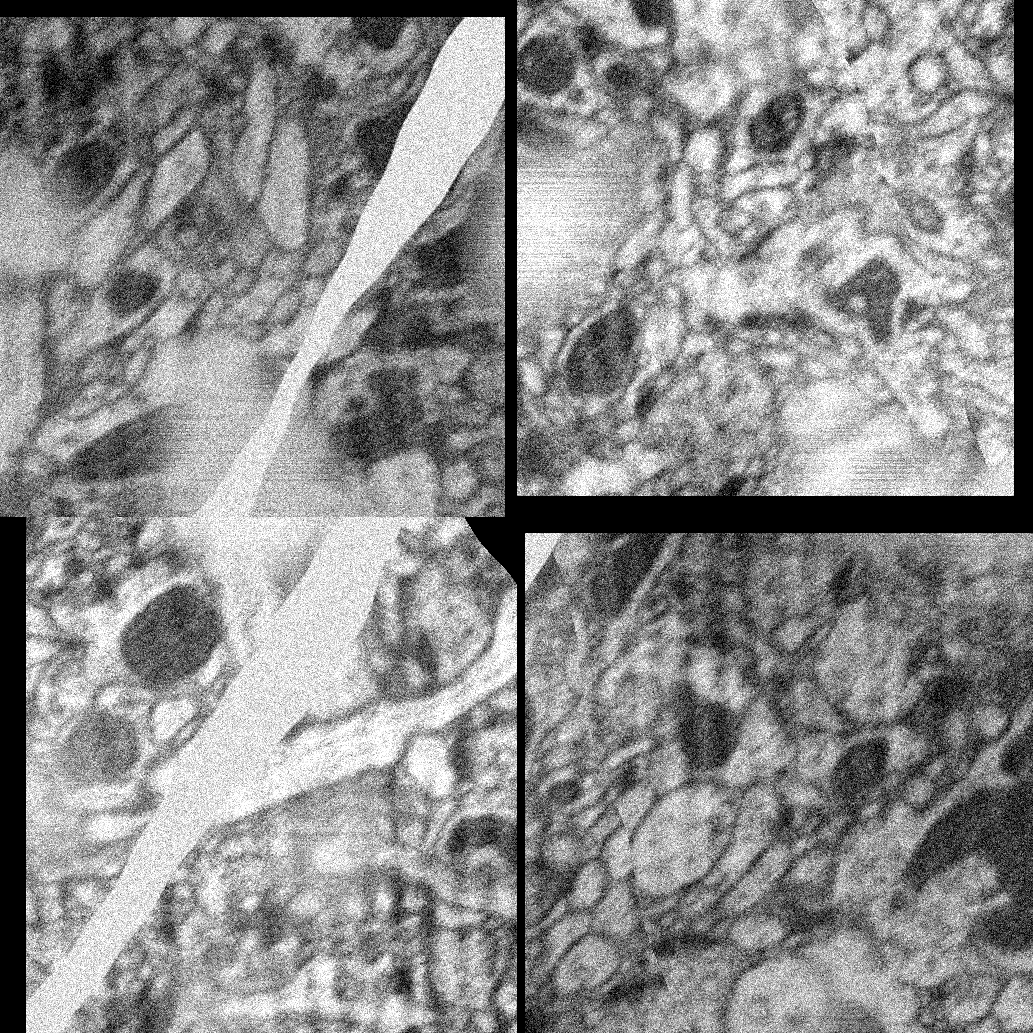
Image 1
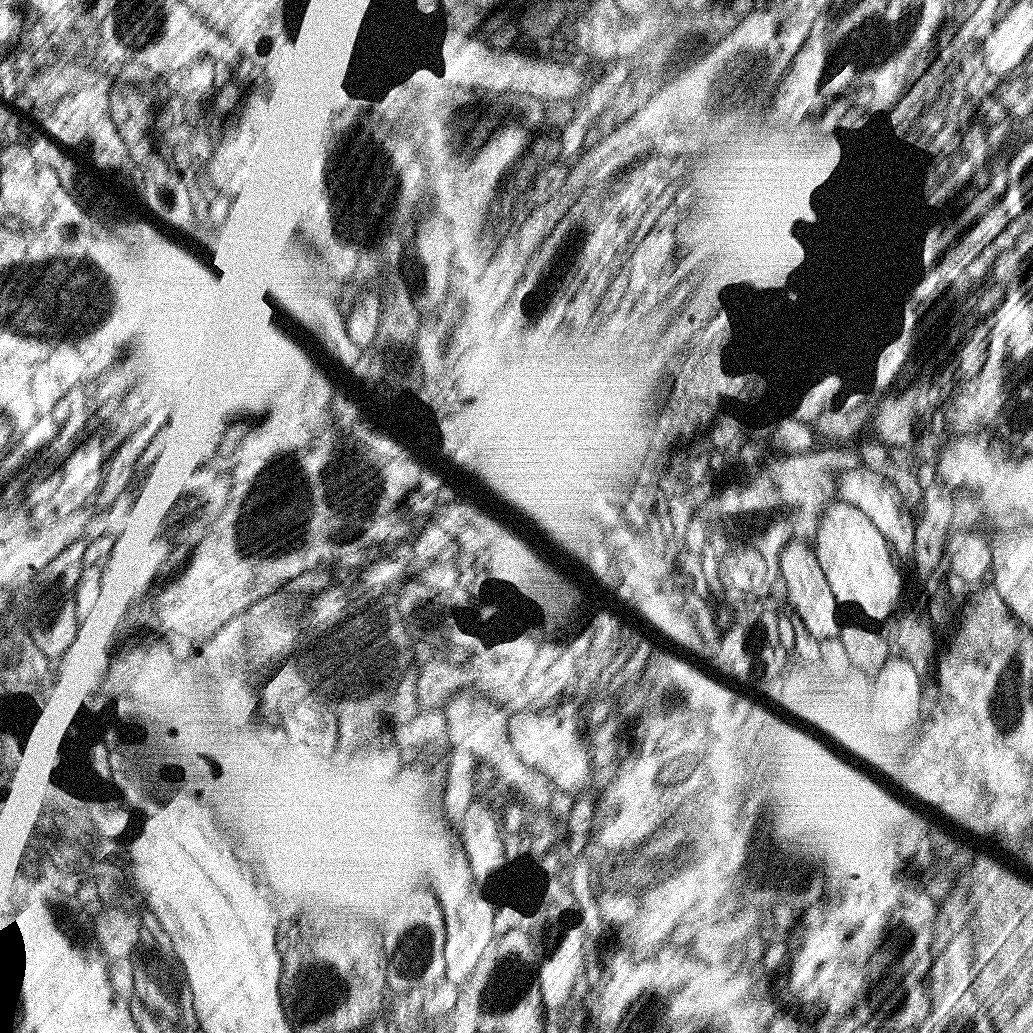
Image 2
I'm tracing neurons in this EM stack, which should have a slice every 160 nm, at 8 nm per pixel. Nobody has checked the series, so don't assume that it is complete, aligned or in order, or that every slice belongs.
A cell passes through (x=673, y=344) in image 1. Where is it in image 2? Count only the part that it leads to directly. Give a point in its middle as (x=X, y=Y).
(x=142, y=672)

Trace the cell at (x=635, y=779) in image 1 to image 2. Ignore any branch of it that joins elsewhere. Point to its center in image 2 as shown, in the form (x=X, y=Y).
(x=808, y=646)

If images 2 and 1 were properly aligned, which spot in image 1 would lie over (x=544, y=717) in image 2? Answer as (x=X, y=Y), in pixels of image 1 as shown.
(x=304, y=84)

